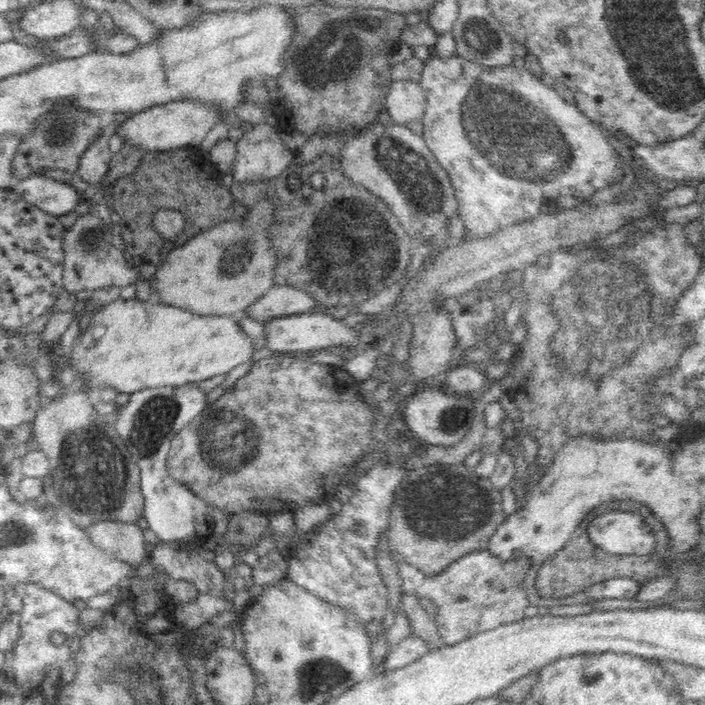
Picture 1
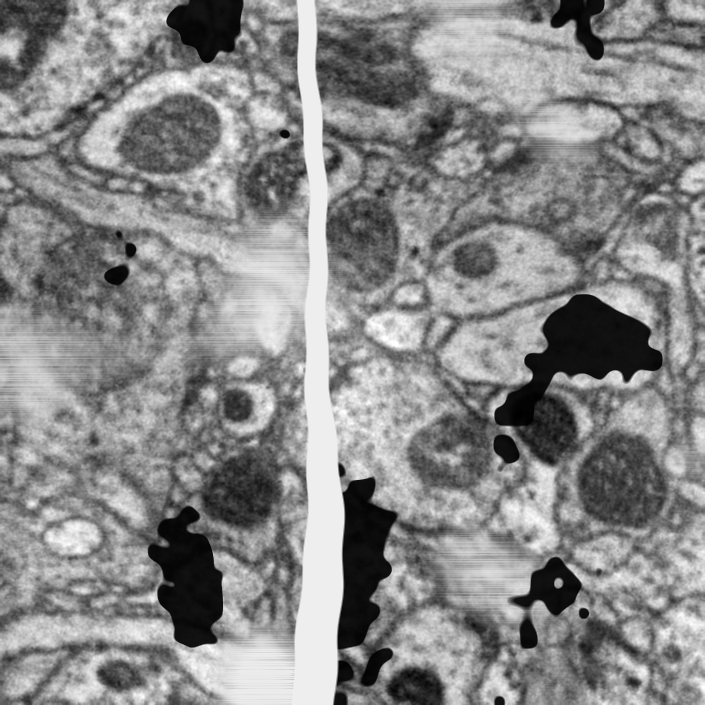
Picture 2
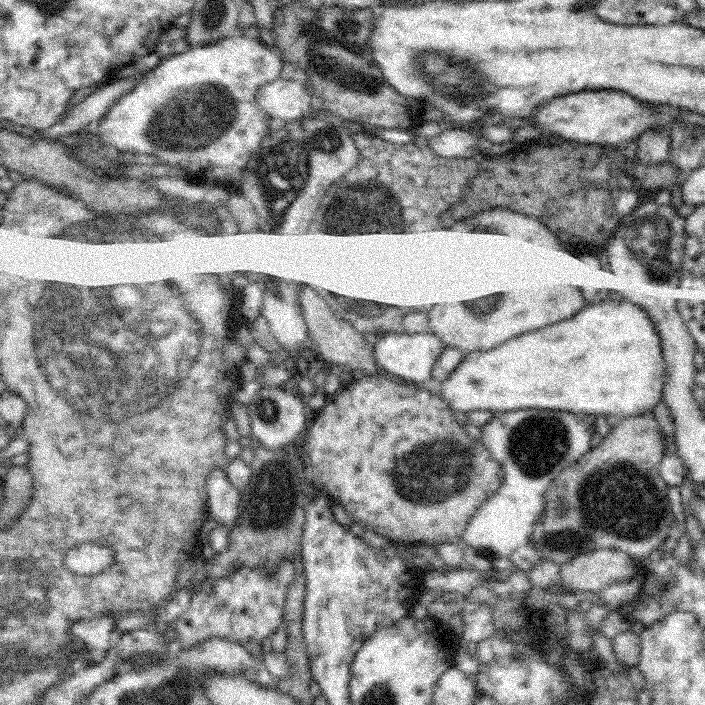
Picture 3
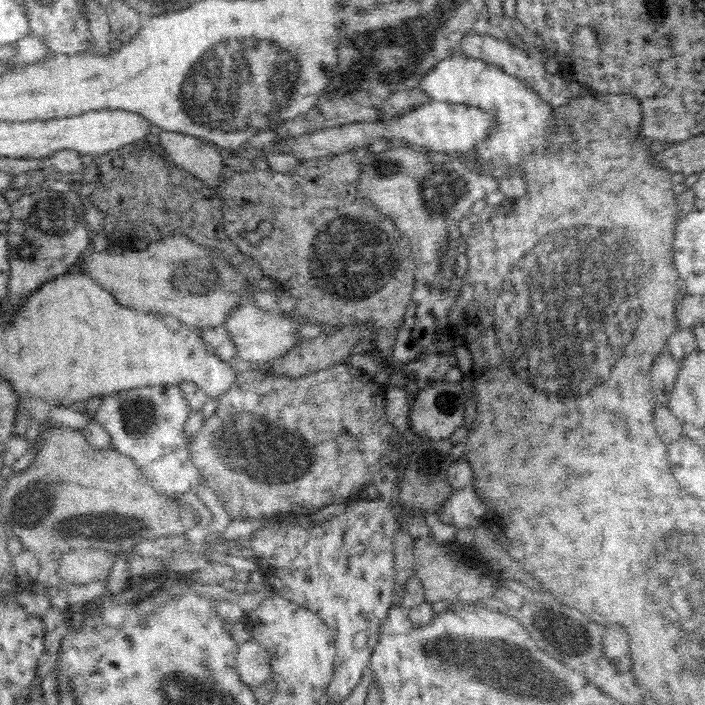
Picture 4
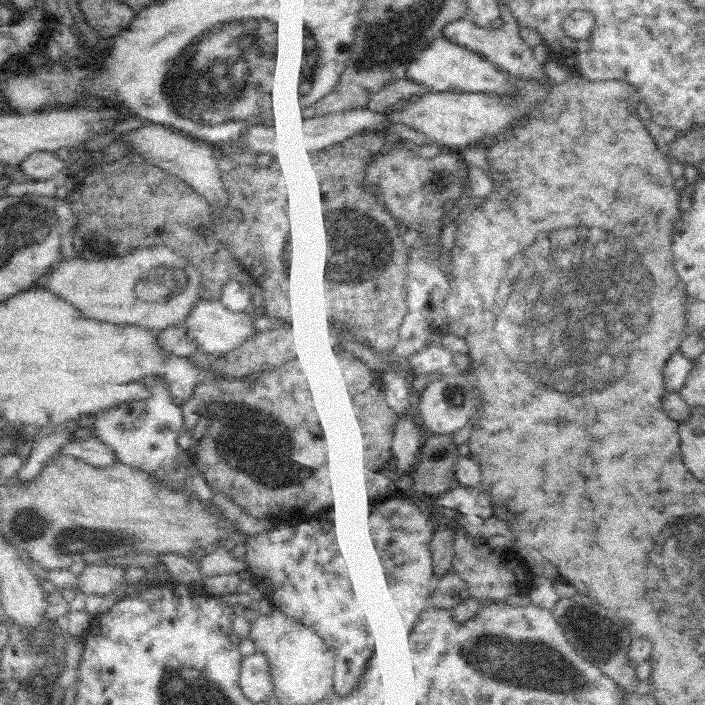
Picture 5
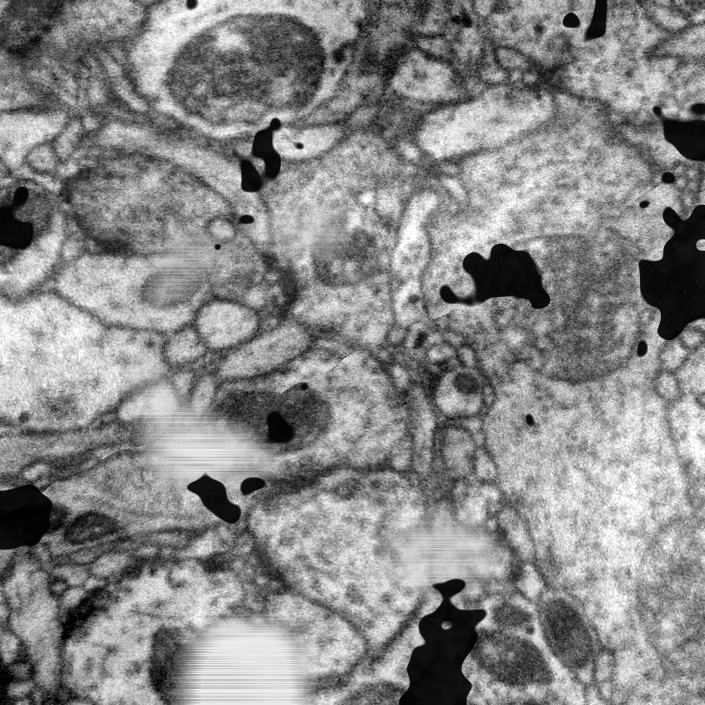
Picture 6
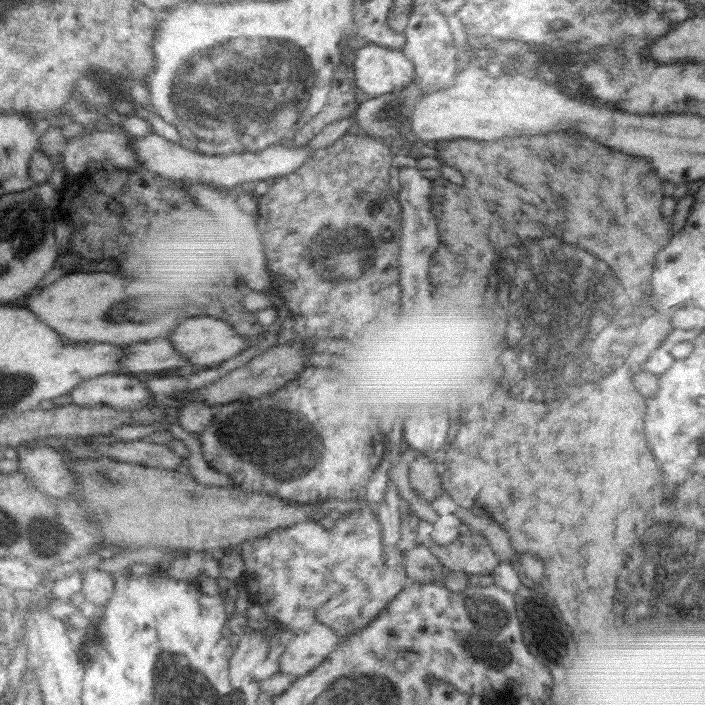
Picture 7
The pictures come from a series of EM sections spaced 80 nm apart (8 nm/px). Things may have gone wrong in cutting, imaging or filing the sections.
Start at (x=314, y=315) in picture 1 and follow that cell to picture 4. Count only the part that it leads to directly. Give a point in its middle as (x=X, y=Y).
(x=263, y=336)

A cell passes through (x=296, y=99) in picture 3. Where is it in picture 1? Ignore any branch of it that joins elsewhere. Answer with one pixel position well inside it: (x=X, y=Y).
(x=404, y=101)

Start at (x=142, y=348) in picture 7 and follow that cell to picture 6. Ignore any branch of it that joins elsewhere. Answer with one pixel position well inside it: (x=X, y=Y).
(x=184, y=347)

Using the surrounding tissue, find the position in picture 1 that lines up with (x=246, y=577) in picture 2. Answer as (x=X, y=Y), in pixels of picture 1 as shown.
(x=438, y=581)

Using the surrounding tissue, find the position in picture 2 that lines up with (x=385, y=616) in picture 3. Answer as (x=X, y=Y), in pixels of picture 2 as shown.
(x=422, y=604)

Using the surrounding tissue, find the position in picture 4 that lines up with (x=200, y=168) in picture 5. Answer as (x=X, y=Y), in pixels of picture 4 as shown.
(x=212, y=175)

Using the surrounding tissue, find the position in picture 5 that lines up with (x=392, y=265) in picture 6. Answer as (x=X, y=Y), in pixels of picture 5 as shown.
(x=404, y=257)

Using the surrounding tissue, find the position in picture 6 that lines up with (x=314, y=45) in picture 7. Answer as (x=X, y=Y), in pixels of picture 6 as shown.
(x=327, y=28)

